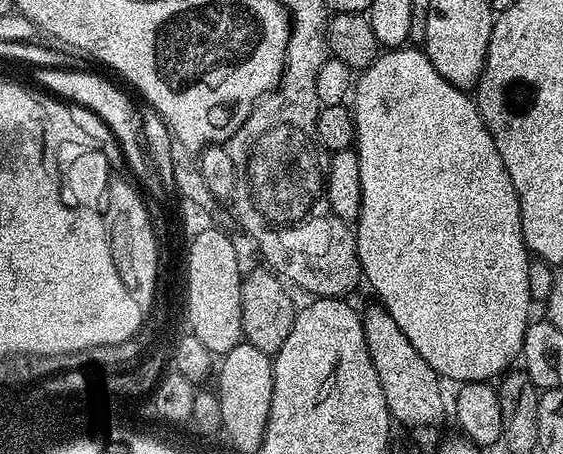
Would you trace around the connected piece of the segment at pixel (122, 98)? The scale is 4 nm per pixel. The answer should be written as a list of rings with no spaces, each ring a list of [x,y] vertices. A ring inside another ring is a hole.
[[[35,67],[32,72],[34,79],[38,82],[35,82],[38,86],[64,100],[72,101],[71,99],[73,99],[75,101],[73,103],[80,108],[91,109],[94,112],[93,115],[116,138],[122,160],[125,159],[126,165],[142,186],[139,187],[144,191],[144,194],[155,201],[163,200],[167,187],[162,178],[152,169],[148,159],[148,152],[144,147],[141,135],[142,112],[136,109],[130,97],[123,90],[107,81],[103,76],[91,71],[75,70],[65,67]]]

